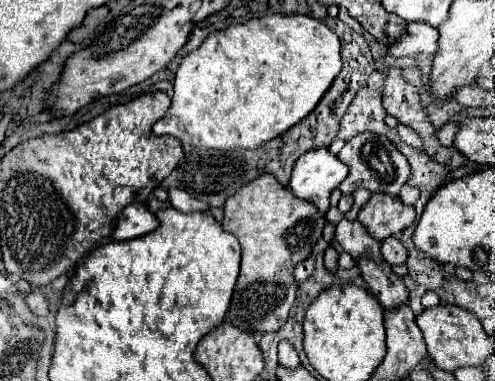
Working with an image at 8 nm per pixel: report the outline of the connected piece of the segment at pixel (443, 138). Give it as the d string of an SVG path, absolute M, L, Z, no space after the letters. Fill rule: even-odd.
M446 123L444 127L440 127L440 129L436 131L436 139L438 139L438 143L440 143L442 147L450 147L456 129L458 129L458 123Z

